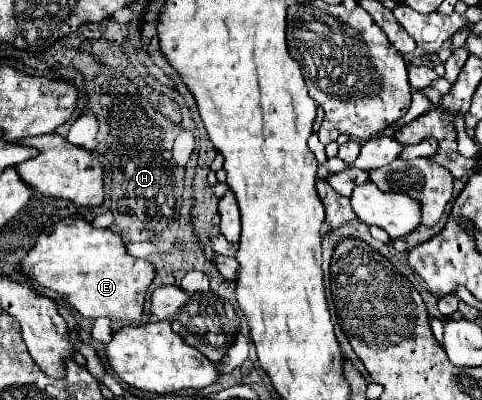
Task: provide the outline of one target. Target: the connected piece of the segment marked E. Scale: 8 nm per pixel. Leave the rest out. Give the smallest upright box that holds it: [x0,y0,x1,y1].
[18,218,154,324]

